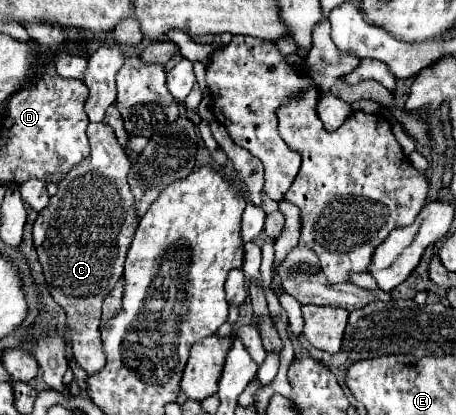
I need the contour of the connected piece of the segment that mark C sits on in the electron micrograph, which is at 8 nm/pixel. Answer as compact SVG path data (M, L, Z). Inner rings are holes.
M89 123L87 135L91 153L67 173L57 193L51 197L49 207L37 215L33 223L33 245L49 293L67 313L73 357L85 373L91 375L105 365L99 333L101 303L105 295L111 293L117 279L123 277L123 263L139 221L135 199L127 183L131 163L113 129L105 123Z

